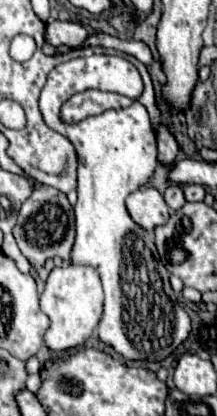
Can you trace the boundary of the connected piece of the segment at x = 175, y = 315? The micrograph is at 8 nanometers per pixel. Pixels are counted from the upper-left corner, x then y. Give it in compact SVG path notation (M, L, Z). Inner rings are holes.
M90 55L58 65L50 71L42 87L40 113L44 123L64 135L78 153L78 203L74 207L76 241L70 261L74 265L92 265L100 275L104 287L104 315L98 323L98 339L124 359L162 361L188 339L192 325L188 313L174 301L176 293L170 289L168 281L160 279L154 237L132 221L124 205L128 193L146 185L156 169L156 135L146 107L138 101L120 111L88 117L78 125L62 123L58 117L62 103L68 101L72 93L86 89L114 91L132 99L142 95L144 83L130 61L116 55Z

